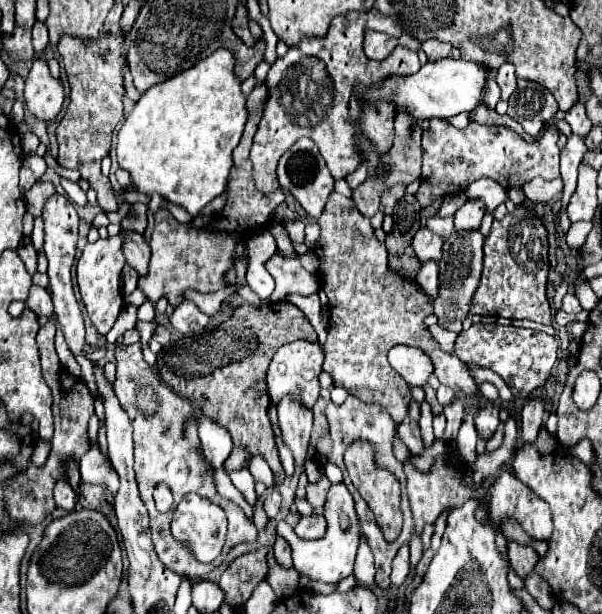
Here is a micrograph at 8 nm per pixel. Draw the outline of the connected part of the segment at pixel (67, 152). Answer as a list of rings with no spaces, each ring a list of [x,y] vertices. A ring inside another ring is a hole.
[[[100,33],[96,43],[82,43],[82,39],[62,37],[58,45],[60,59],[64,63],[70,83],[70,103],[64,119],[56,130],[60,145],[58,163],[62,167],[78,169],[82,175],[92,173],[92,167],[100,165],[102,157],[110,151],[112,133],[118,121],[124,117],[122,109],[122,67],[126,65],[124,35]]]

